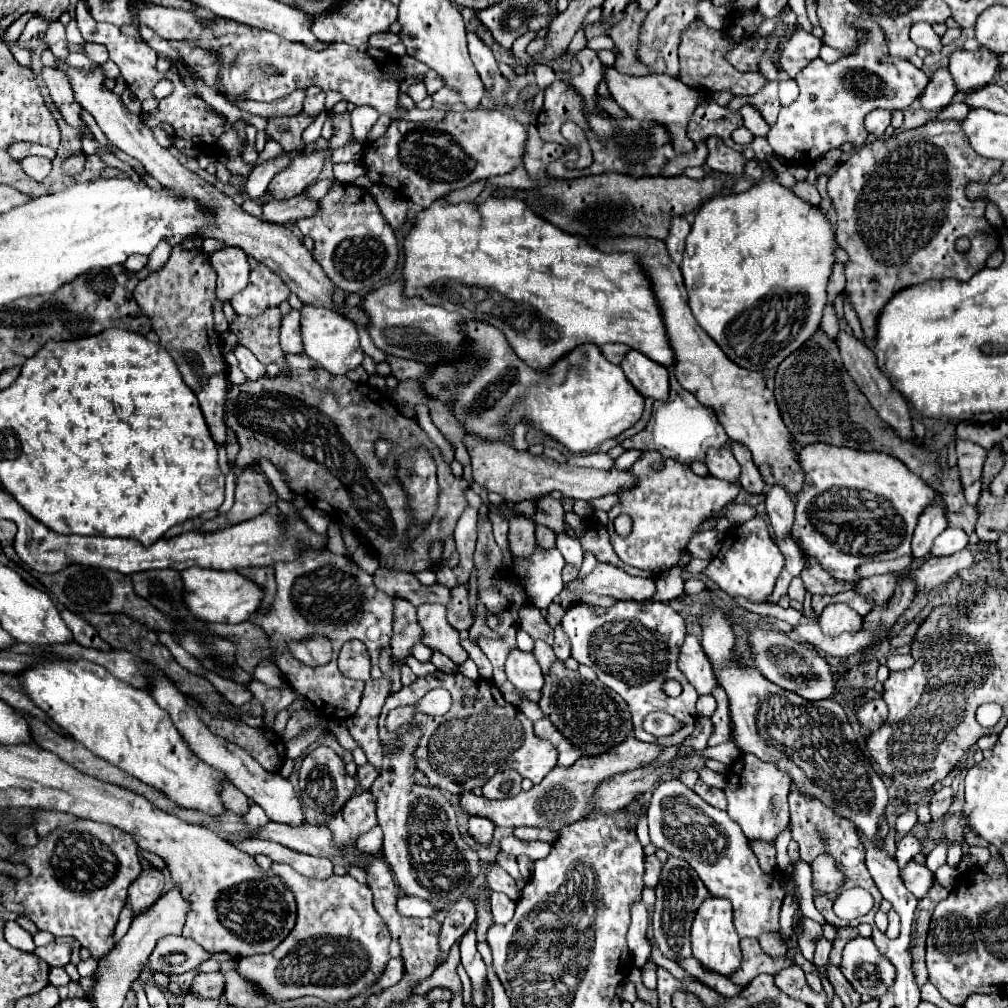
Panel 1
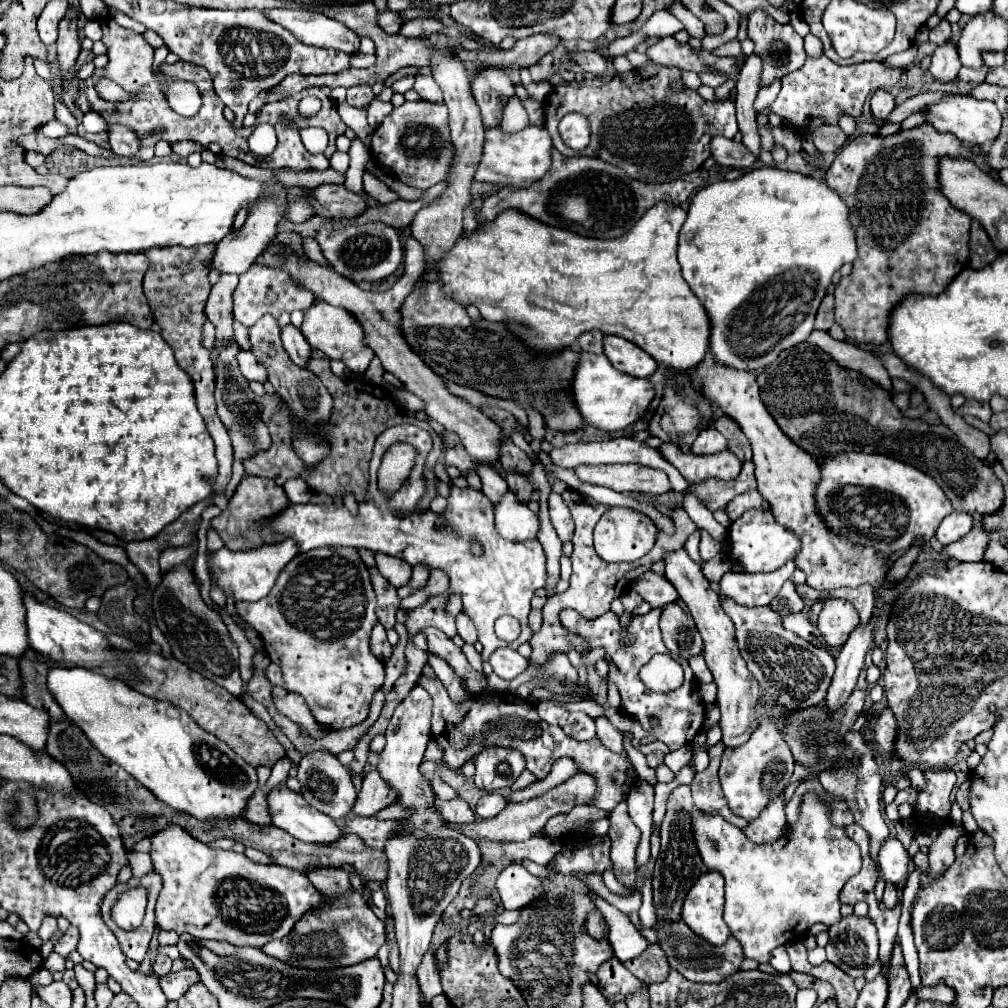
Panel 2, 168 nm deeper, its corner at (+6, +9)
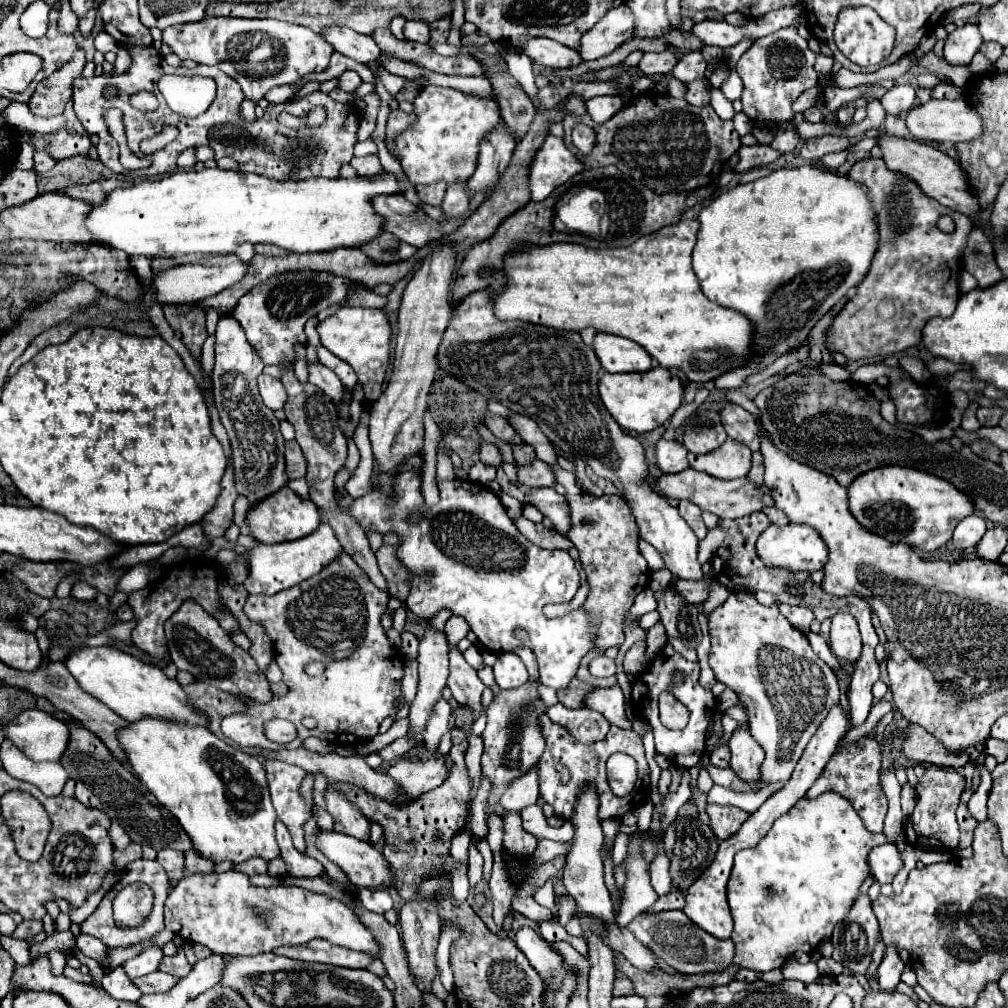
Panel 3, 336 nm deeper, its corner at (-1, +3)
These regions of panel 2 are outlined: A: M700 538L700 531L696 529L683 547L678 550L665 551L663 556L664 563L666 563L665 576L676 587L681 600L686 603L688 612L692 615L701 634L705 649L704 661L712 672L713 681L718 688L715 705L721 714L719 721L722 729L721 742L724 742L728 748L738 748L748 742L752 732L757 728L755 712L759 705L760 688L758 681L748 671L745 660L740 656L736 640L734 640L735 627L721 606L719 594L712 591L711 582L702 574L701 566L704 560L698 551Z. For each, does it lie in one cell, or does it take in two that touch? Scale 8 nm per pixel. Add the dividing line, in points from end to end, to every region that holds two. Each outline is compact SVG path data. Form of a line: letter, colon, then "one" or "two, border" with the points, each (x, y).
A: two, border (683, 546), (685, 551), (700, 567)

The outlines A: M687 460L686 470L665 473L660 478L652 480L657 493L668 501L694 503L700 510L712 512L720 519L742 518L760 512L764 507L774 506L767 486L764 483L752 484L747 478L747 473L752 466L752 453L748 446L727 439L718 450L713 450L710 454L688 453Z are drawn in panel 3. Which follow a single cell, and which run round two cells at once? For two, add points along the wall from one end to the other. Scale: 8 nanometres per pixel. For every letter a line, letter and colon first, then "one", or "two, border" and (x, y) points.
A: two, border (688, 467), (720, 479), (746, 477)

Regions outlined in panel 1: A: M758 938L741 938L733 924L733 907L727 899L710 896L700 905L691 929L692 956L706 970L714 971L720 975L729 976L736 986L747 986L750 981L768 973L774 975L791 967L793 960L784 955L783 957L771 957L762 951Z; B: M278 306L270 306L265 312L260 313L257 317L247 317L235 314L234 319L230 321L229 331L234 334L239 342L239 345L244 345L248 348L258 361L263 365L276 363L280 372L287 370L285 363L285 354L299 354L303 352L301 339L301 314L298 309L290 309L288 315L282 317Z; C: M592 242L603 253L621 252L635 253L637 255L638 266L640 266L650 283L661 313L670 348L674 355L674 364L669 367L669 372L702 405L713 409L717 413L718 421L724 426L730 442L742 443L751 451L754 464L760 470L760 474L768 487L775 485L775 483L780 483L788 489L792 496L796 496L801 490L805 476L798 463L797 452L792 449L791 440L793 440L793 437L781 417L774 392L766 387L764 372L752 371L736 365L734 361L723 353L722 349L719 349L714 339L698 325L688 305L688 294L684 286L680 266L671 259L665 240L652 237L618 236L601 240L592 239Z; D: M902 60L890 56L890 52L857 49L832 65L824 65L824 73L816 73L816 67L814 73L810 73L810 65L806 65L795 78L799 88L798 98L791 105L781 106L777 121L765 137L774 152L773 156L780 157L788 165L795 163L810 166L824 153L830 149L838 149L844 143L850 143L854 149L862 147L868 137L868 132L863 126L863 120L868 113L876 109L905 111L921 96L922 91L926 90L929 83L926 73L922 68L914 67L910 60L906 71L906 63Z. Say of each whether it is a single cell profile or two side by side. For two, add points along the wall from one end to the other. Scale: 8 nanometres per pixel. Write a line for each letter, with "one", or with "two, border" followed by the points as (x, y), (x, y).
A: two, border (742, 939), (739, 943), (742, 954), (739, 967), (729, 976)
B: two, border (282, 317), (278, 331), (278, 343), (285, 353)
C: one
D: one

